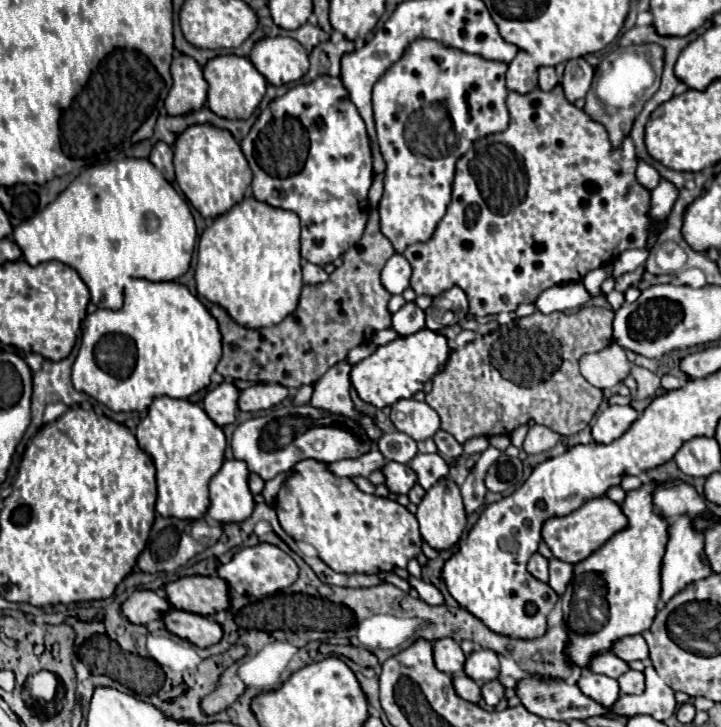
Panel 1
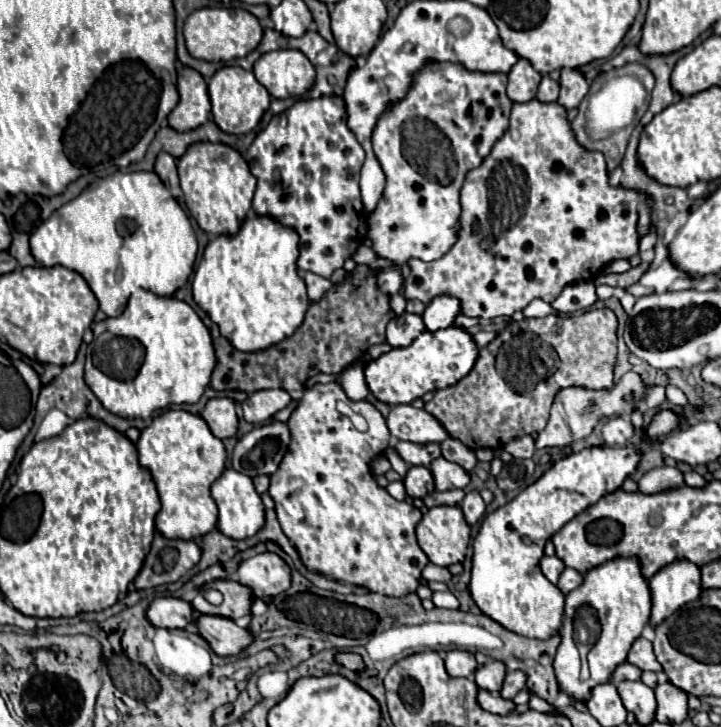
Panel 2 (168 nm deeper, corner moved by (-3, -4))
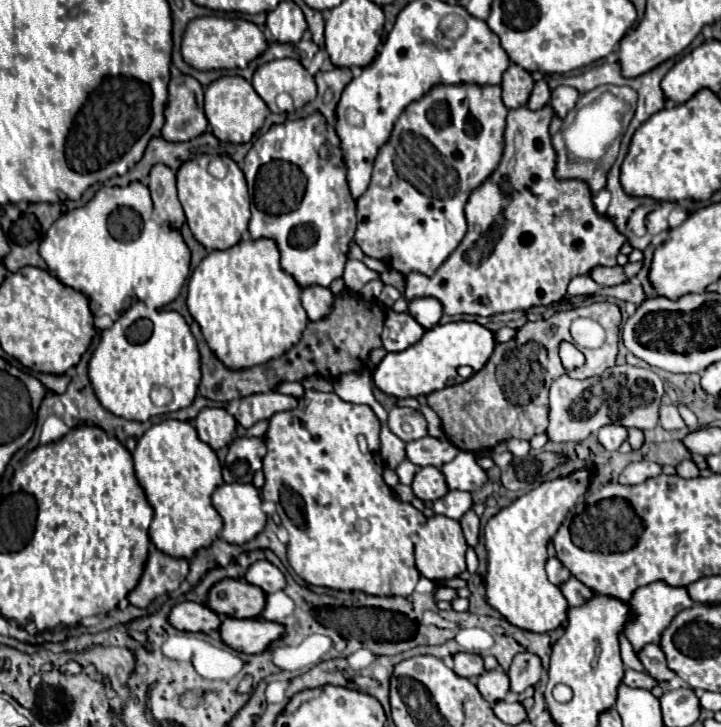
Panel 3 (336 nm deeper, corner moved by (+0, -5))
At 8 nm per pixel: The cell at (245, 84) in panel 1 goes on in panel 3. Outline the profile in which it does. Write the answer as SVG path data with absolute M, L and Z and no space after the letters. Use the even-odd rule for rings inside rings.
M222 76L214 80L210 86L206 86L206 118L212 128L212 134L218 140L242 144L248 142L264 124L264 118L268 115L266 102L256 94L252 84L244 80L242 76Z

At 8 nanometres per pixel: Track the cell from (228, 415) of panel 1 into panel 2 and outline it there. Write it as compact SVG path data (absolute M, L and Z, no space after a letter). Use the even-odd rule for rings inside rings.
M229 397L209 399L201 417L207 423L207 427L211 429L211 433L219 439L227 439L237 433L235 401L231 401Z

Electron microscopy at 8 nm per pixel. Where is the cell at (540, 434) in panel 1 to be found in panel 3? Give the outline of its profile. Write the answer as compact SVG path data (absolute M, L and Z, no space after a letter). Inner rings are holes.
M630 364L616 366L616 382L614 368L612 374L604 374L600 378L574 380L568 376L560 376L550 386L550 414L548 414L548 440L550 442L582 442L594 430L600 430L606 424L622 424L626 428L638 426L642 430L654 428L658 424L658 404L662 396L662 380L646 368L636 368Z

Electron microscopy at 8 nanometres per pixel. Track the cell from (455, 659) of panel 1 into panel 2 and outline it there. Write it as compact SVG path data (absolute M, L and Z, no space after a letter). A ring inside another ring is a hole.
M455 649L445 655L445 667L451 677L471 677L477 669L477 661L471 651Z

